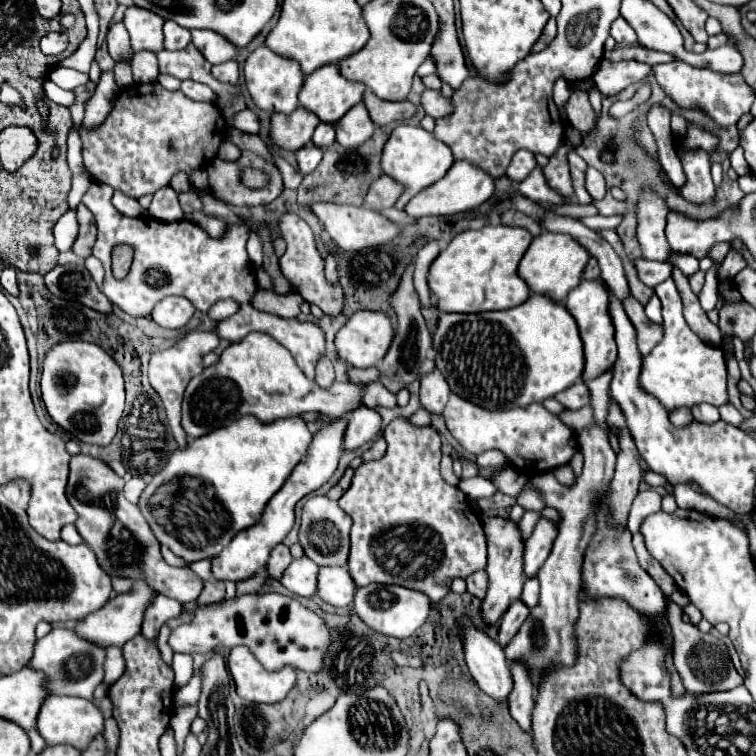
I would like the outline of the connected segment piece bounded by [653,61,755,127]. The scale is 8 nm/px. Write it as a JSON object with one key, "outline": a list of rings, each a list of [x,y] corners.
{"outline":[[[671,61],[671,63],[663,63],[663,65],[655,65],[653,67],[657,83],[661,85],[661,89],[673,97],[673,101],[681,107],[701,107],[705,113],[709,113],[715,123],[719,125],[735,125],[749,109],[751,103],[755,99],[753,91],[749,91],[749,85],[743,83],[741,75],[717,75],[715,71],[709,69],[699,69],[699,67],[691,67],[685,65],[681,61]]]}

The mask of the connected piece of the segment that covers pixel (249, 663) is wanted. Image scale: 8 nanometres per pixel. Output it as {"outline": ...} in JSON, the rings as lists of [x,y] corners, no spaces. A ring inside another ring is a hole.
{"outline":[[[233,647],[227,665],[235,679],[237,695],[253,703],[279,703],[295,687],[293,667],[265,671],[247,647]]]}

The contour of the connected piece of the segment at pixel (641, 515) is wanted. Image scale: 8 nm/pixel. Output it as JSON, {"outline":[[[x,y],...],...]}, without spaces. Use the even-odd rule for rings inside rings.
{"outline":[[[647,489],[647,491],[641,491],[637,493],[637,497],[633,499],[633,505],[631,505],[631,511],[629,511],[629,519],[627,519],[627,525],[629,525],[629,531],[631,533],[637,533],[643,519],[655,511],[661,509],[661,495],[655,493],[653,489]]]}

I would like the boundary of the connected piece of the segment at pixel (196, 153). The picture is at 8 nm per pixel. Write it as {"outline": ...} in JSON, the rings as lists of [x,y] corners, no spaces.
{"outline":[[[133,83],[131,87],[121,89],[117,93],[111,113],[99,127],[81,133],[83,165],[93,175],[93,179],[113,187],[115,191],[119,189],[125,195],[139,199],[169,185],[171,177],[177,171],[189,173],[201,167],[207,159],[213,159],[225,135],[227,135],[225,119],[213,103],[191,101],[189,97],[181,95],[181,91],[167,91],[159,83]]]}

